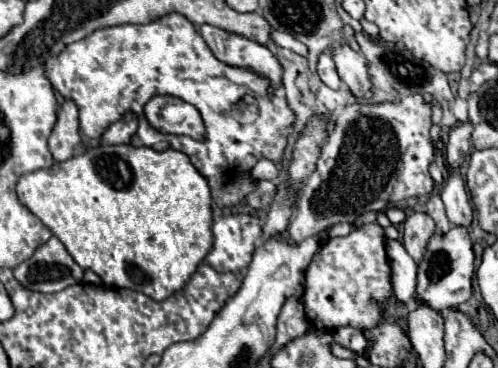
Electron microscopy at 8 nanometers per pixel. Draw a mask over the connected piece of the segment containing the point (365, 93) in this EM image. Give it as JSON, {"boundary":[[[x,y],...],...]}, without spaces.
{"boundary":[[[334,45],[332,59],[336,63],[340,79],[350,87],[356,97],[370,97],[370,77],[366,71],[366,59],[350,45]]]}

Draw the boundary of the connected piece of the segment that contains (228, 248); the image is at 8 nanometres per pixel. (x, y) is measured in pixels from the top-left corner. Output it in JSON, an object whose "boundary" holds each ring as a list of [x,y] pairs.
{"boundary":[[[222,215],[212,225],[214,245],[206,255],[206,263],[216,271],[242,271],[250,265],[262,229],[252,215]]]}

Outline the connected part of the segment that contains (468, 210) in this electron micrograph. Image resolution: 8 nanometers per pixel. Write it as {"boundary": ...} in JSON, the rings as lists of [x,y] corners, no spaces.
{"boundary":[[[450,171],[446,177],[446,185],[442,187],[440,193],[444,205],[446,205],[446,213],[452,225],[470,225],[472,221],[472,207],[470,207],[470,199],[466,193],[466,185],[464,179],[460,177],[458,171]]]}

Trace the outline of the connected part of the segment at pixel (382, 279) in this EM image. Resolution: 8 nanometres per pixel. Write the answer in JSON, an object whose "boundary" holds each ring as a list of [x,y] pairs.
{"boundary":[[[372,223],[362,225],[346,237],[328,239],[320,247],[306,271],[304,307],[310,325],[318,331],[334,331],[342,325],[368,329],[380,321],[390,293],[392,283],[384,249],[384,229]]]}

